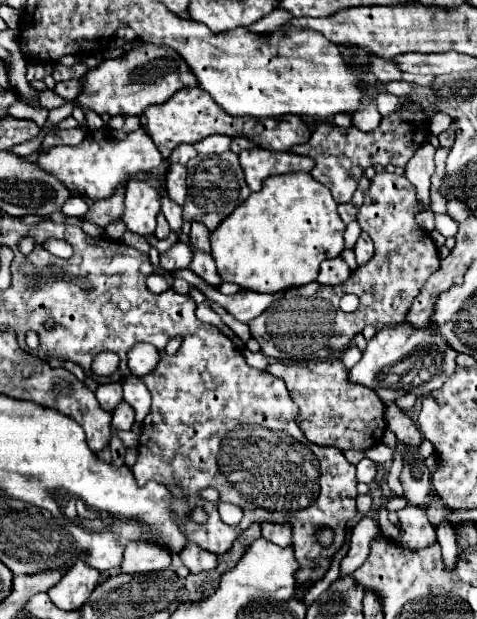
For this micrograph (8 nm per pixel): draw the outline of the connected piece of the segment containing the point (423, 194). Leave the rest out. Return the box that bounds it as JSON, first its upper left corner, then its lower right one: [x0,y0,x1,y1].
[405,143,435,208]

